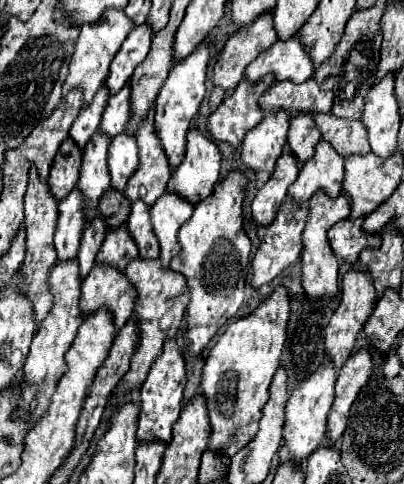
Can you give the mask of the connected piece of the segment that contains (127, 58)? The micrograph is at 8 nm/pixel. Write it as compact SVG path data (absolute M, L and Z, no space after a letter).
M147 24L137 26L129 32L129 36L123 42L121 50L113 58L109 78L105 80L105 88L109 90L109 96L117 94L129 82L133 70L149 54L149 46L151 46L151 28Z

